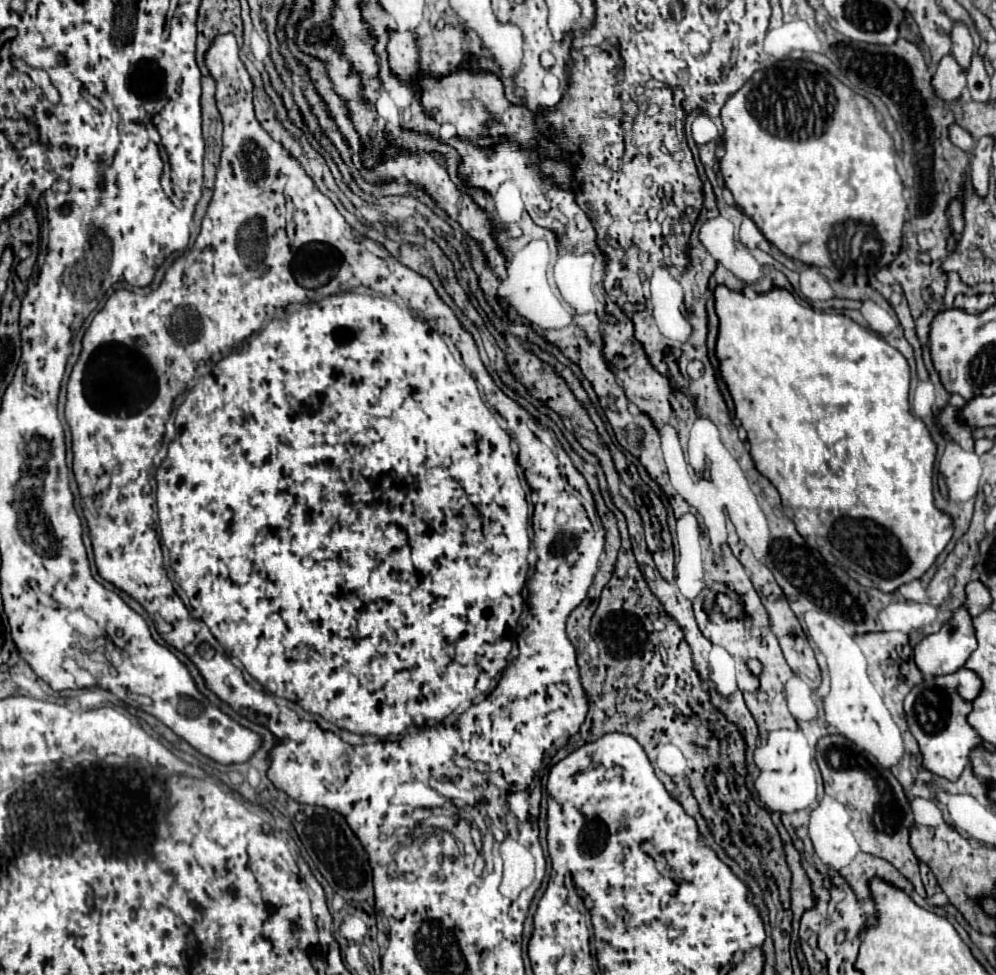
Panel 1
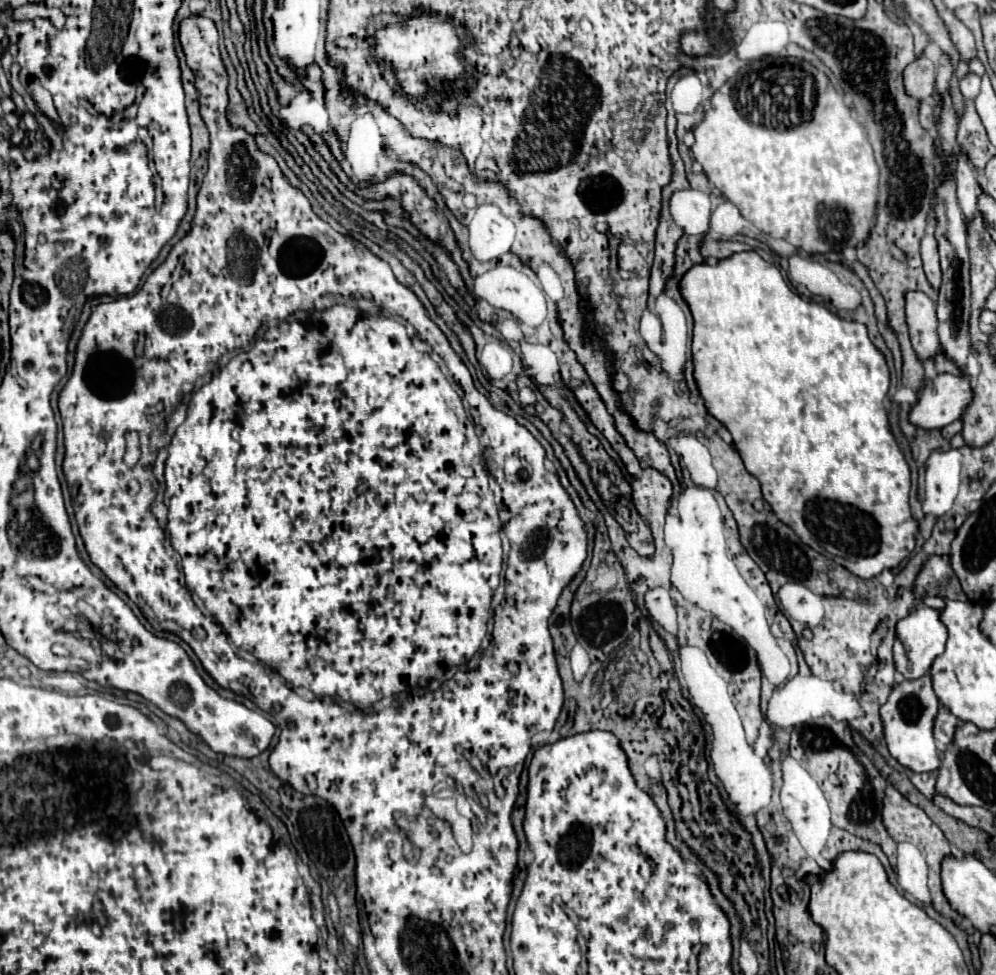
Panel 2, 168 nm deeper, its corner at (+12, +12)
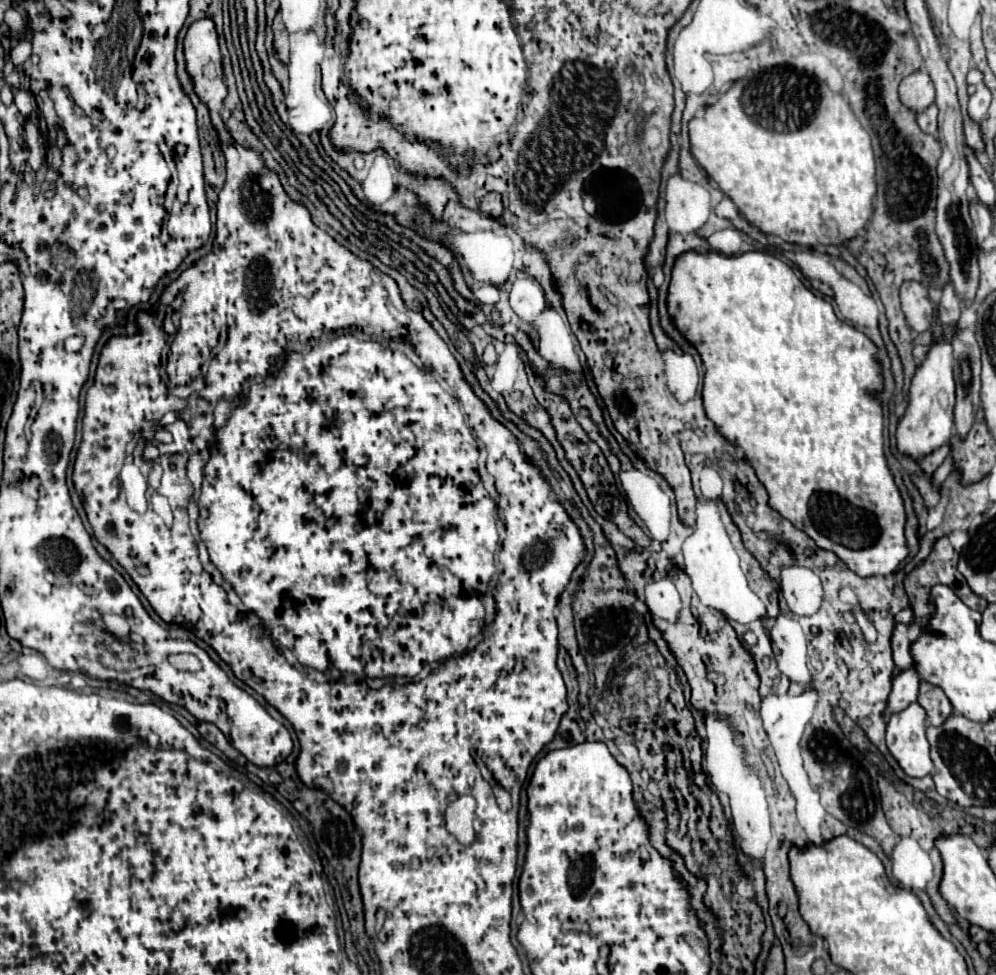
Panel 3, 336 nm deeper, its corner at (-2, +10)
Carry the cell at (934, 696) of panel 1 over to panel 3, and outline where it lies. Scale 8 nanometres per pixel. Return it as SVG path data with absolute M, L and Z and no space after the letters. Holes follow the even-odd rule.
M916 702L906 710L892 714L886 722L886 746L900 768L912 778L932 774L932 760L928 756L924 728L926 716Z

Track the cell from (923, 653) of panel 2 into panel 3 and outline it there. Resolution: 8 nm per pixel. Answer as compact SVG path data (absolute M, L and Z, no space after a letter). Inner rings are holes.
M908 668L902 674L898 674L892 680L892 690L888 694L888 702L886 702L884 714L888 716L888 714L902 712L912 702L916 702L918 686L920 686L920 676L918 676L918 672L914 668Z

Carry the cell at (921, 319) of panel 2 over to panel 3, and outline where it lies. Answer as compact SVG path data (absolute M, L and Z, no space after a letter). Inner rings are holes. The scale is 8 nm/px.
M908 280L900 288L900 306L906 316L906 324L914 332L924 332L930 328L932 300L928 298L928 288L922 282Z

